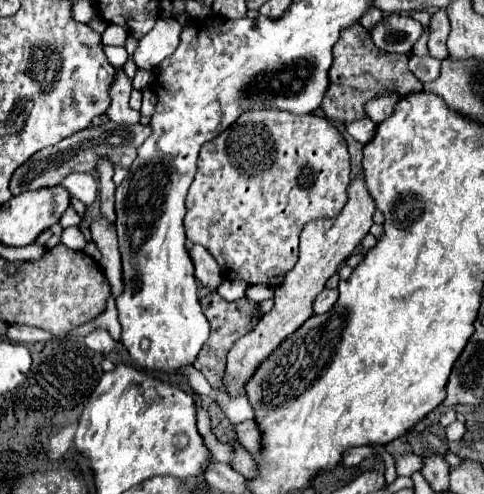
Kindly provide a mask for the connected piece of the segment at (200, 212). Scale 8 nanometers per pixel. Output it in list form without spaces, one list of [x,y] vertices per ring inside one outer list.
[[[250,110],[244,112],[236,124],[232,124],[232,128],[226,128],[220,136],[216,136],[216,140],[210,140],[208,144],[202,146],[200,150],[200,158],[198,158],[198,172],[196,178],[188,190],[188,198],[186,198],[186,218],[184,218],[184,226],[186,226],[186,238],[194,244],[204,246],[214,260],[220,264],[222,268],[222,276],[228,280],[244,280],[246,284],[266,284],[266,286],[278,286],[284,278],[284,274],[288,270],[292,270],[296,266],[298,260],[298,238],[300,232],[304,228],[306,222],[316,220],[316,218],[326,218],[326,216],[338,216],[340,210],[346,204],[346,186],[350,184],[350,154],[346,150],[346,140],[342,136],[342,132],[332,126],[326,118],[316,116],[316,114],[306,114],[306,116],[296,116],[290,112],[282,112],[282,110]]]

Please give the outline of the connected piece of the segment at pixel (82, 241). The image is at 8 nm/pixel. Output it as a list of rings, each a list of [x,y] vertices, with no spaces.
[[[80,226],[64,228],[60,240],[62,240],[62,244],[66,244],[68,248],[74,248],[74,250],[84,250],[84,246],[86,246],[86,238],[84,238],[84,232],[80,230]]]

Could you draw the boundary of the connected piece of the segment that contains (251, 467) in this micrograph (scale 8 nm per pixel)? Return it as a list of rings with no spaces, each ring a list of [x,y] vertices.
[[[234,446],[234,460],[232,460],[232,468],[236,472],[240,472],[246,478],[256,478],[258,476],[258,468],[256,468],[256,460],[248,454],[246,448],[242,446]]]

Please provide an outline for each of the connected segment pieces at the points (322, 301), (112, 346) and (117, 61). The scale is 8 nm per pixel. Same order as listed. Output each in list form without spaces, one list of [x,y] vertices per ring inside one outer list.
[[[324,288],[314,300],[314,314],[326,314],[336,304],[336,300],[338,300],[338,290]]]
[[[94,330],[94,332],[90,332],[90,334],[86,336],[86,344],[88,344],[92,350],[100,352],[100,354],[110,354],[110,352],[116,352],[116,350],[122,348],[122,344],[116,342],[116,340],[112,340],[106,330]]]
[[[104,46],[104,52],[106,52],[108,60],[114,64],[114,68],[124,68],[124,64],[128,60],[128,54],[122,46]]]

